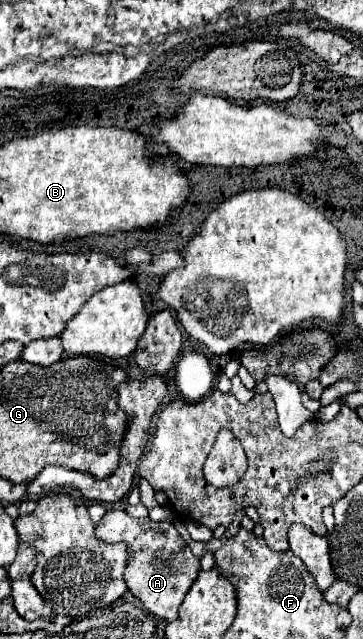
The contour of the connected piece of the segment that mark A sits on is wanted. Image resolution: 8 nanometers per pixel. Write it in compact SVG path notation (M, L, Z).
M109 510L95 528L103 542L127 544L127 586L143 602L143 606L163 622L177 620L177 610L199 574L199 558L193 556L187 542L171 522L153 522L149 518L133 518L125 510Z

